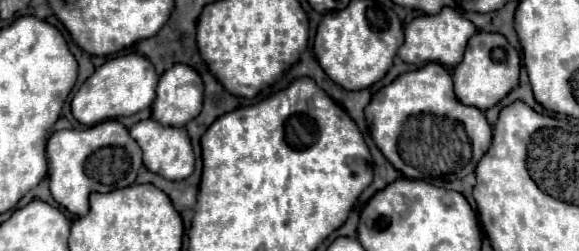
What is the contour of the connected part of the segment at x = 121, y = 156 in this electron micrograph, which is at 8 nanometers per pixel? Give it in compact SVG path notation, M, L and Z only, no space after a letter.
M105 120L89 128L53 132L47 142L49 188L53 198L77 216L89 212L91 192L109 192L135 182L141 168L141 148L129 136L129 130L117 120Z

